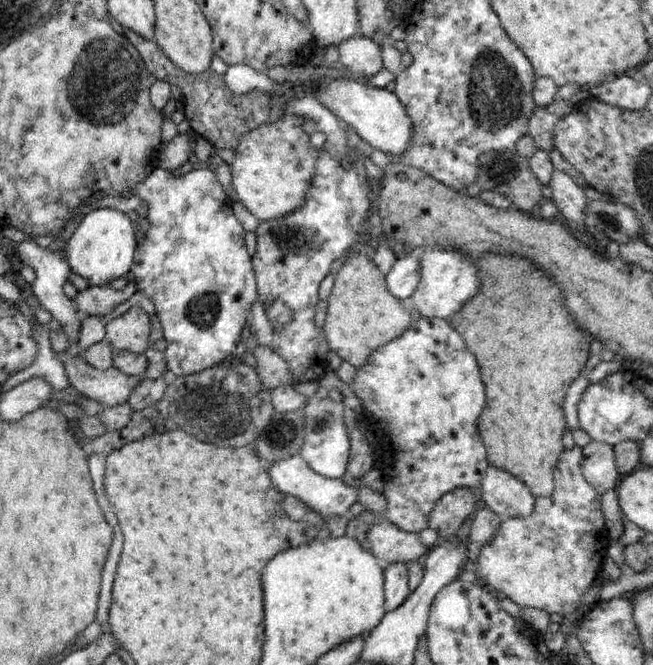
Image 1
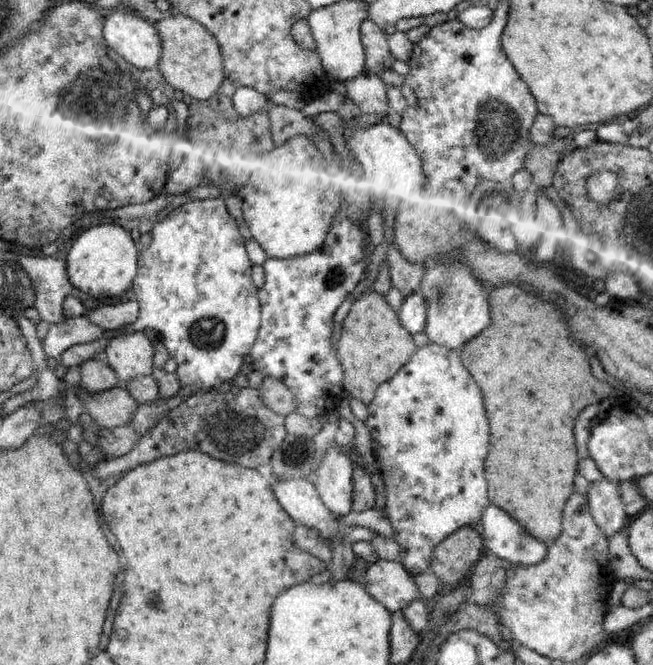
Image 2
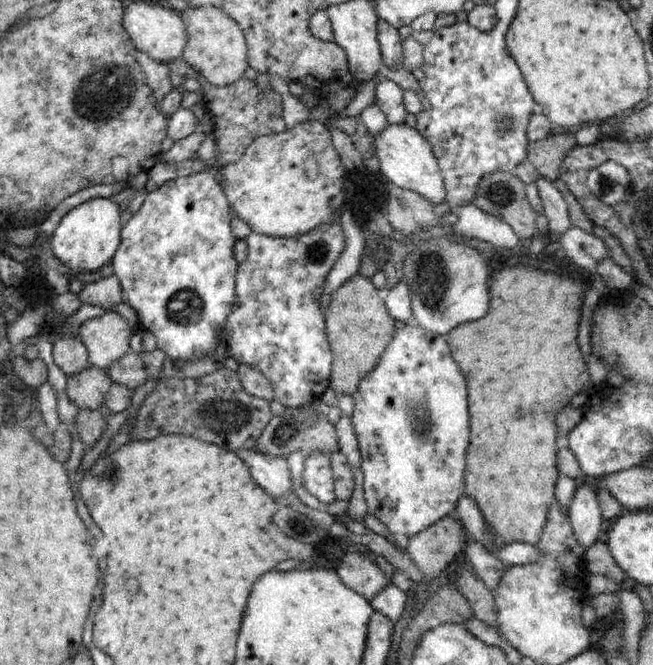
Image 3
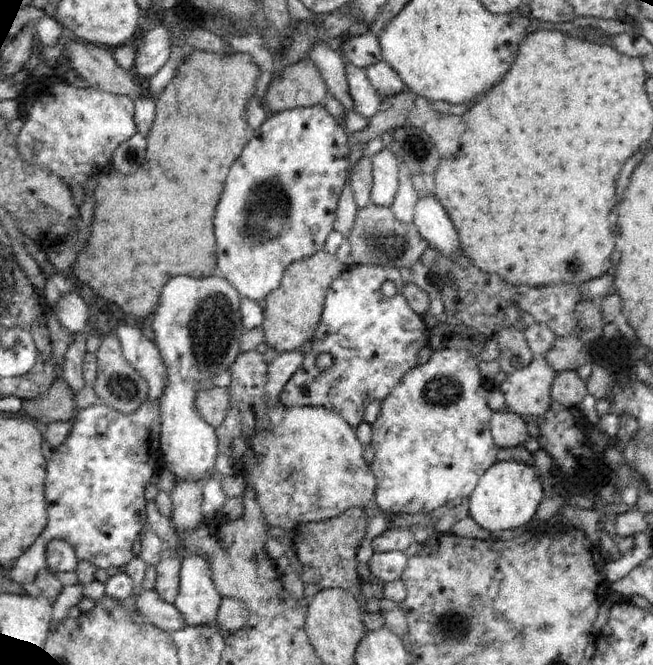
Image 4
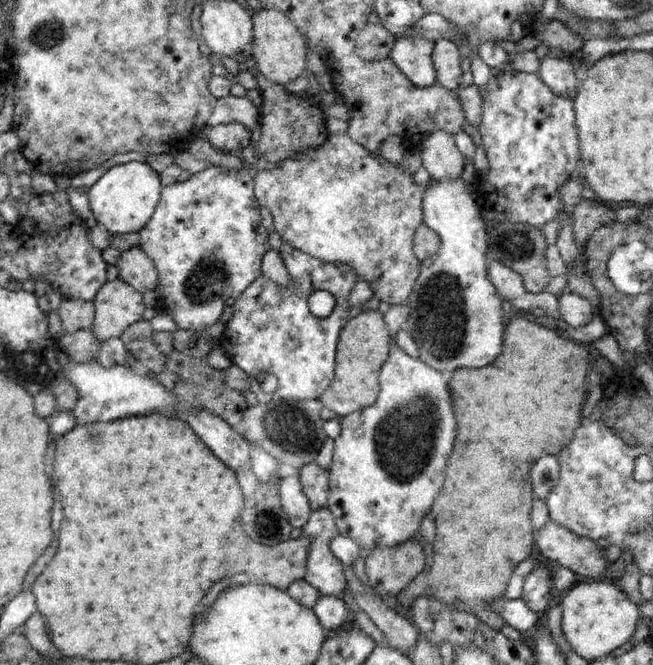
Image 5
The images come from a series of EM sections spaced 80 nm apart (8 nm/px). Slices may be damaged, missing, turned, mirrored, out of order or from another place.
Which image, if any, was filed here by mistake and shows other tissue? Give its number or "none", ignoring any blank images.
none

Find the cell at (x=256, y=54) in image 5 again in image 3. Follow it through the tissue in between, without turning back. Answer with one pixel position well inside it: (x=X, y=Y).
(x=217, y=46)

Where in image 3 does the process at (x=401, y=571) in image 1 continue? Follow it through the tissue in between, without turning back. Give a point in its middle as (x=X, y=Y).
(x=381, y=628)

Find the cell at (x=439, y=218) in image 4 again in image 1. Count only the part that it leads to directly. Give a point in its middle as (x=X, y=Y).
(x=329, y=496)

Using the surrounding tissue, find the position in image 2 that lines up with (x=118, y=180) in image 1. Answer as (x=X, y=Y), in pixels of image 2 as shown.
(x=120, y=202)

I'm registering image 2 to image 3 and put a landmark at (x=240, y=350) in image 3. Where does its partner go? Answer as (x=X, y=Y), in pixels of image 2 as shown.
(x=257, y=370)

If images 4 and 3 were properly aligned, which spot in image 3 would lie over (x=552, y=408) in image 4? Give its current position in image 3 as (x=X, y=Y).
(x=73, y=332)

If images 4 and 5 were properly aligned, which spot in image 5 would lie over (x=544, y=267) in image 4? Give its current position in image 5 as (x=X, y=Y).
(x=122, y=431)

